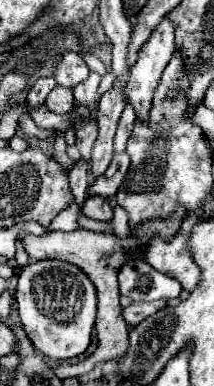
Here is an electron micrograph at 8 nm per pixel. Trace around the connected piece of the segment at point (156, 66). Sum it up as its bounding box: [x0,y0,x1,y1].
[126,16,174,118]

